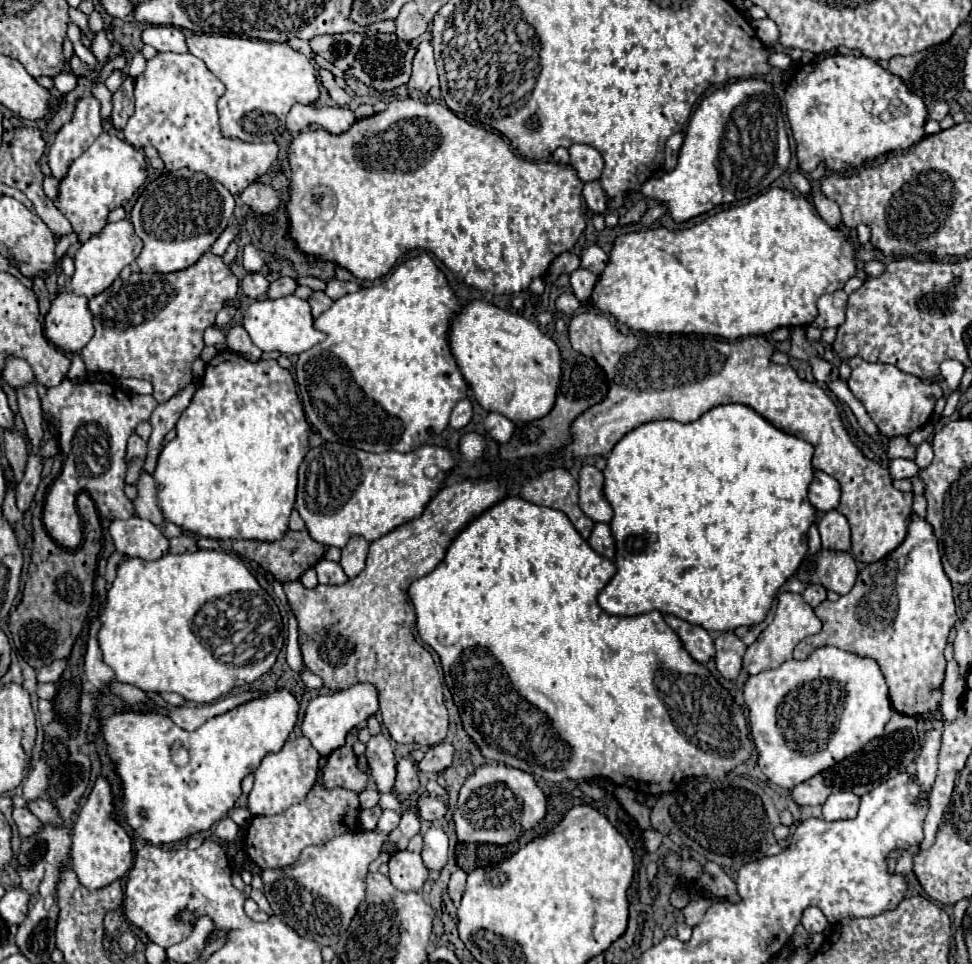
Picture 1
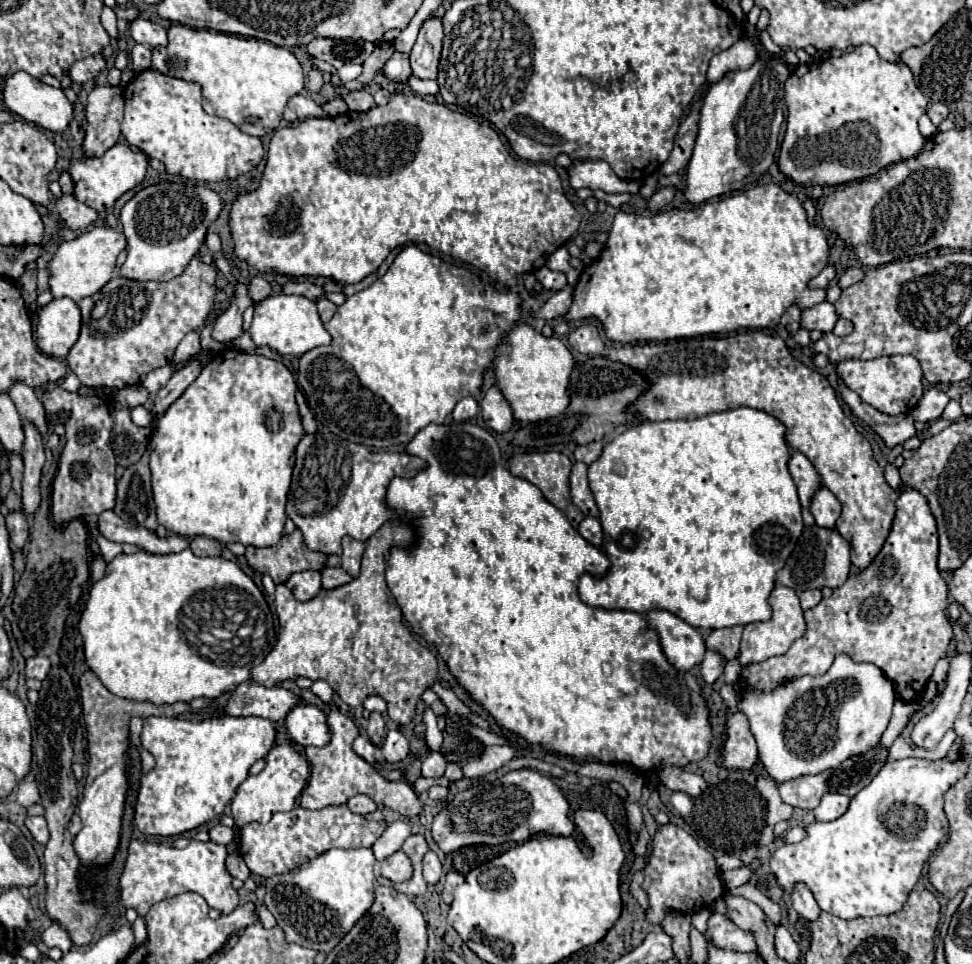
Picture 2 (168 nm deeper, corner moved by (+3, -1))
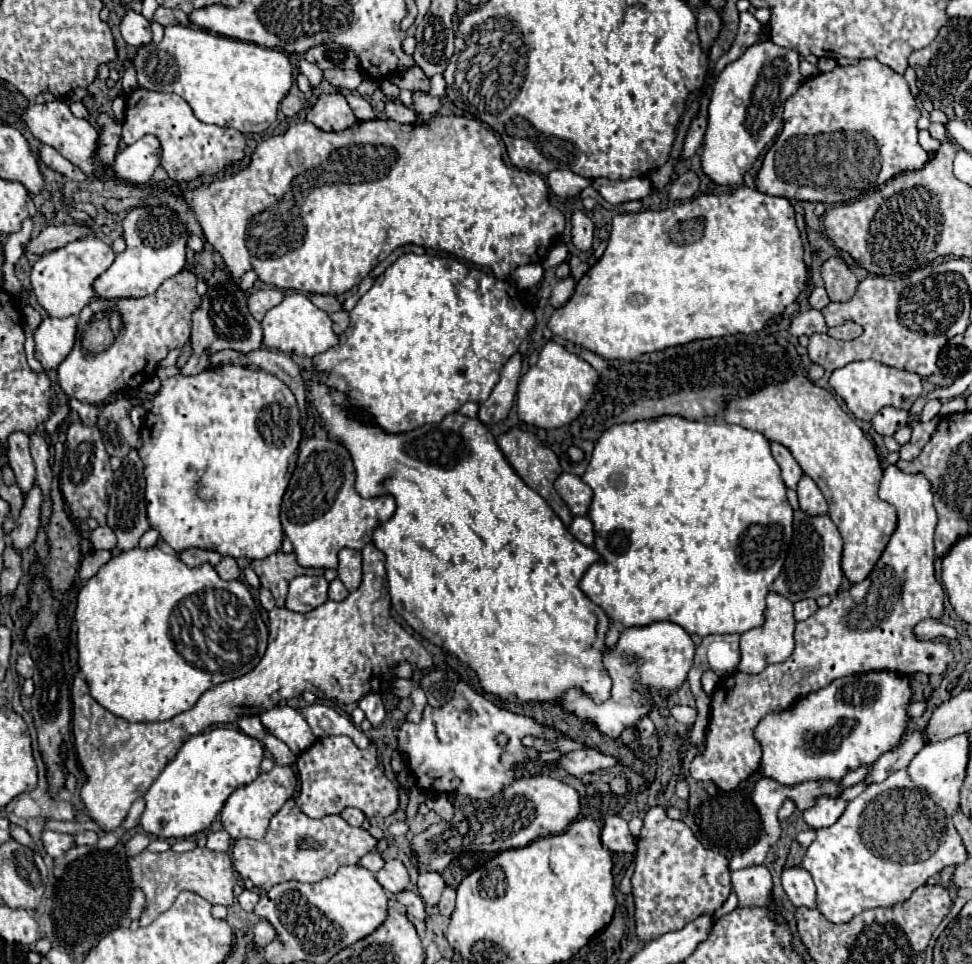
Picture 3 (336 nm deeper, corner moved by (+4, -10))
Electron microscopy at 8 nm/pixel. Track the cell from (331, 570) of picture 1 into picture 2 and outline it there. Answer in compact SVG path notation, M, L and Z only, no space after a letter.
M325 567L321 571L321 581L323 581L323 589L335 589L349 583L351 575L341 567Z

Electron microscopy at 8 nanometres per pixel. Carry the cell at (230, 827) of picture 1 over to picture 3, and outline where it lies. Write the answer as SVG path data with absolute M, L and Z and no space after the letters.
M226 830L210 832L210 834L208 834L206 848L208 848L208 850L214 850L214 852L228 852L228 850L230 850L230 834L228 834Z

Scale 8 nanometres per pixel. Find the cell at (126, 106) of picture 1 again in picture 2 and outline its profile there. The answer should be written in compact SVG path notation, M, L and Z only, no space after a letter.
M111 85L95 87L89 93L89 99L87 99L87 131L85 131L85 143L83 143L85 155L99 157L111 145L117 143L117 139L121 135L119 123L123 119L123 107L125 107L125 101L123 101L123 89L121 87L111 87Z

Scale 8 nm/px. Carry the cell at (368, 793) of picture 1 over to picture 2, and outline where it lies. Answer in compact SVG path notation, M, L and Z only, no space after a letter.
M355 795L355 797L351 797L351 799L347 801L347 805L349 805L349 809L351 809L353 813L357 813L357 815L367 815L367 813L373 813L373 811L377 809L375 801L373 801L369 795Z

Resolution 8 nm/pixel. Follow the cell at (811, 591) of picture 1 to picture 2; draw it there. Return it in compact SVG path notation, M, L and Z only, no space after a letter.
M809 589L809 591L803 591L803 593L799 595L799 599L801 599L801 607L807 611L807 609L815 607L815 605L821 601L821 591L819 591L819 589Z

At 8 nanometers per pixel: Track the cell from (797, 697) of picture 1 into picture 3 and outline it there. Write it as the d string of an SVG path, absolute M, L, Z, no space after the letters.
M878 670L878 672L864 672L854 676L844 676L828 684L826 688L812 692L800 698L790 710L768 714L756 728L756 740L762 744L762 774L786 784L796 786L806 780L840 780L850 770L860 766L868 766L876 762L884 752L898 746L906 724L908 724L908 706L910 706L912 690L908 678L896 672Z

